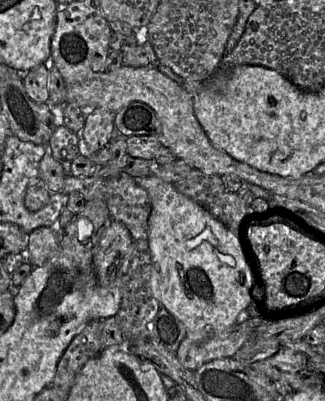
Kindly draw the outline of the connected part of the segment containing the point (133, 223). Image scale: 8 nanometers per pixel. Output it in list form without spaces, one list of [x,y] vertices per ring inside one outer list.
[[[122,171],[120,174],[109,178],[96,178],[94,176],[78,178],[67,174],[62,192],[67,195],[72,192],[78,192],[83,195],[86,201],[103,200],[108,207],[111,218],[123,223],[134,240],[147,240],[152,202],[147,190],[138,185],[135,178],[126,172]]]

